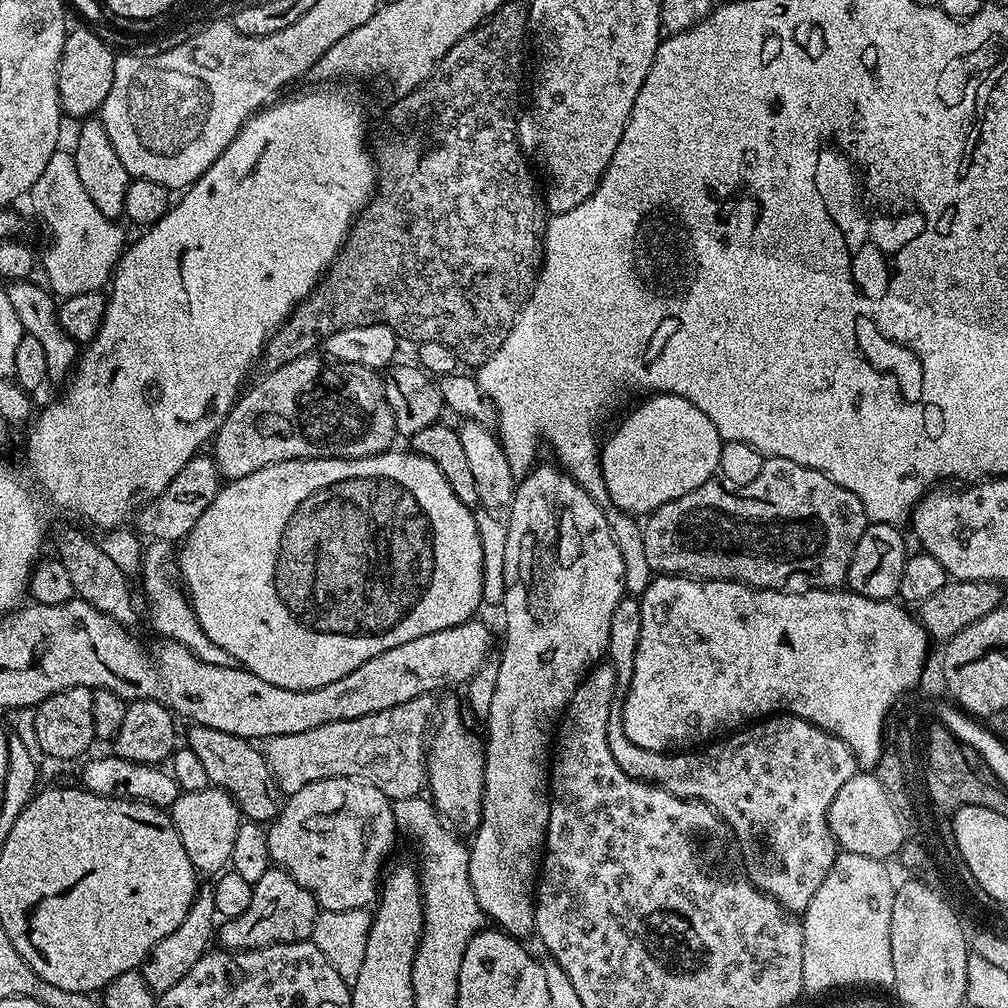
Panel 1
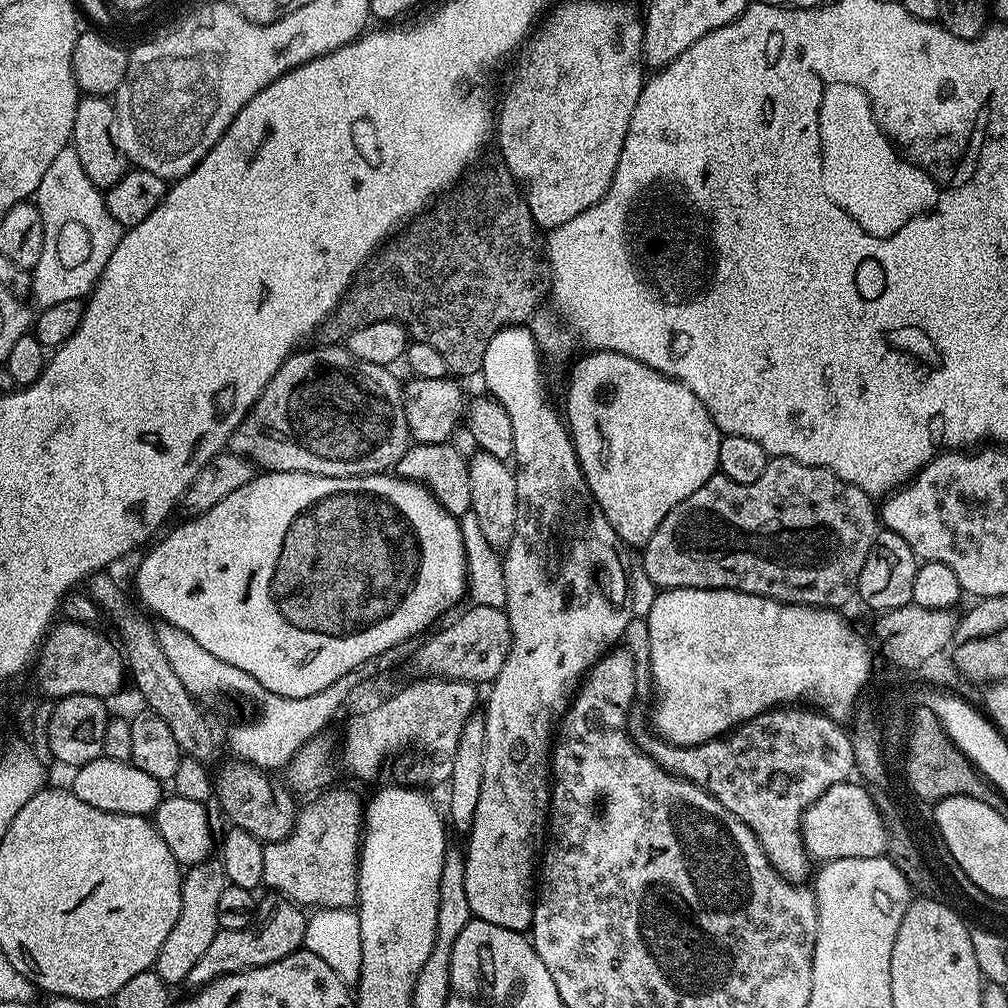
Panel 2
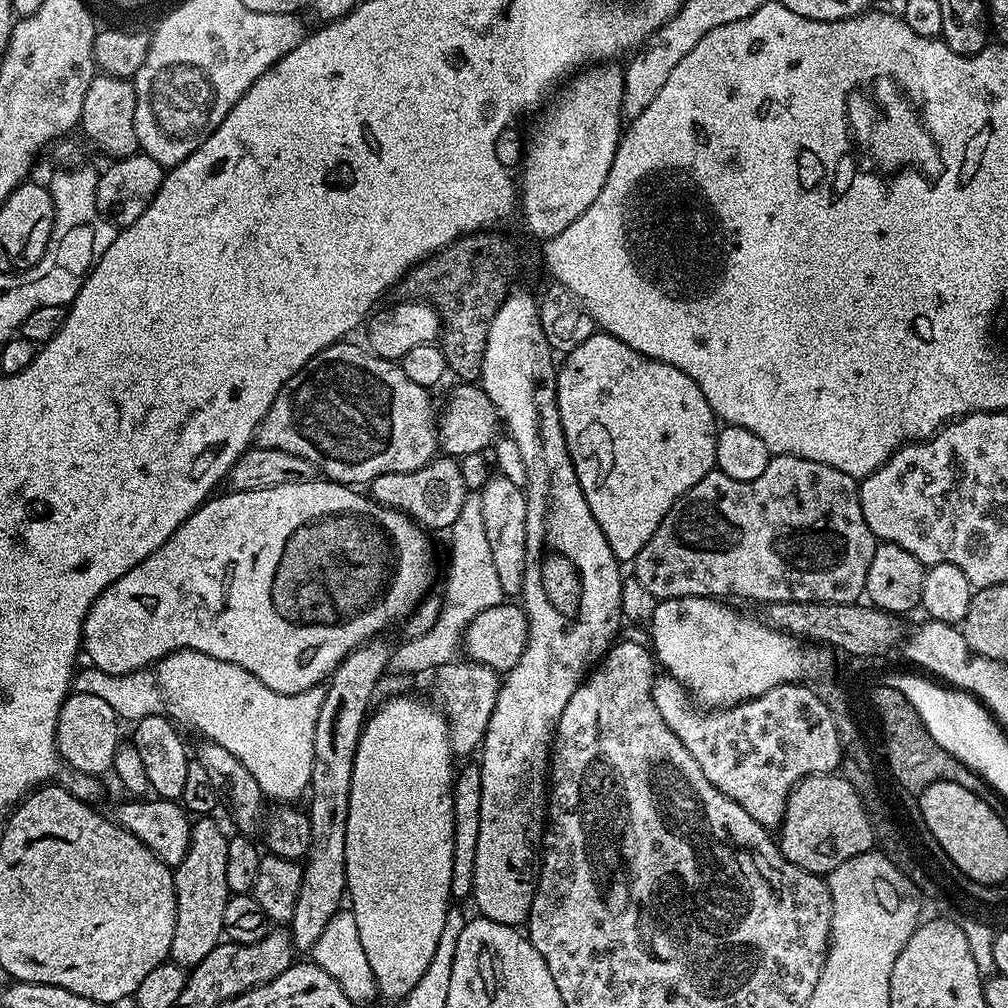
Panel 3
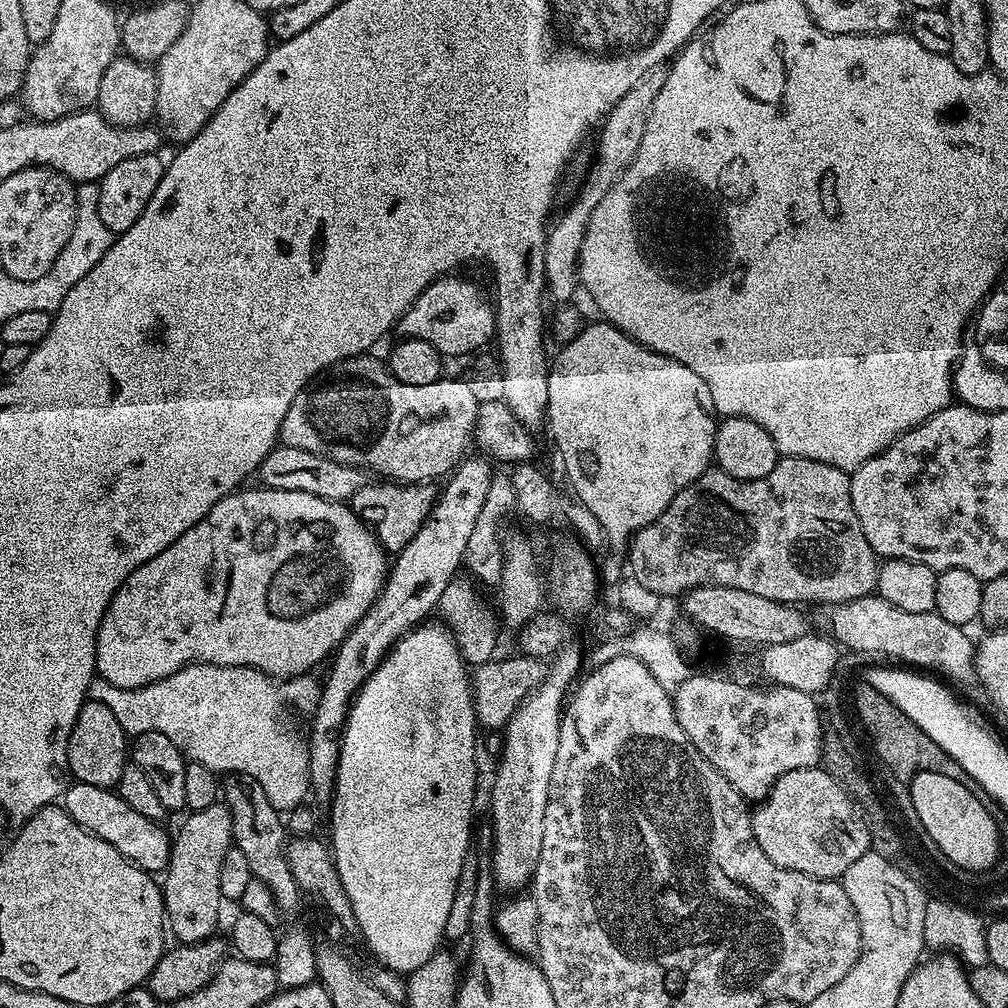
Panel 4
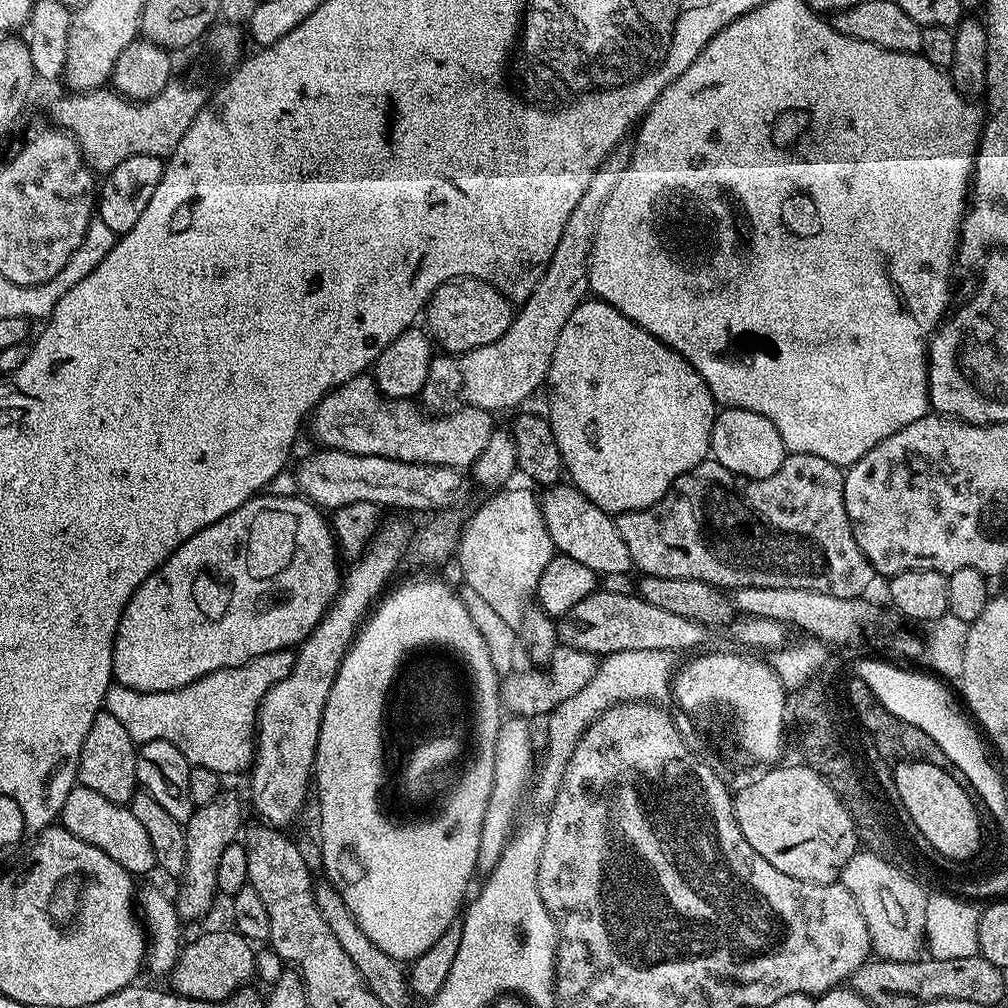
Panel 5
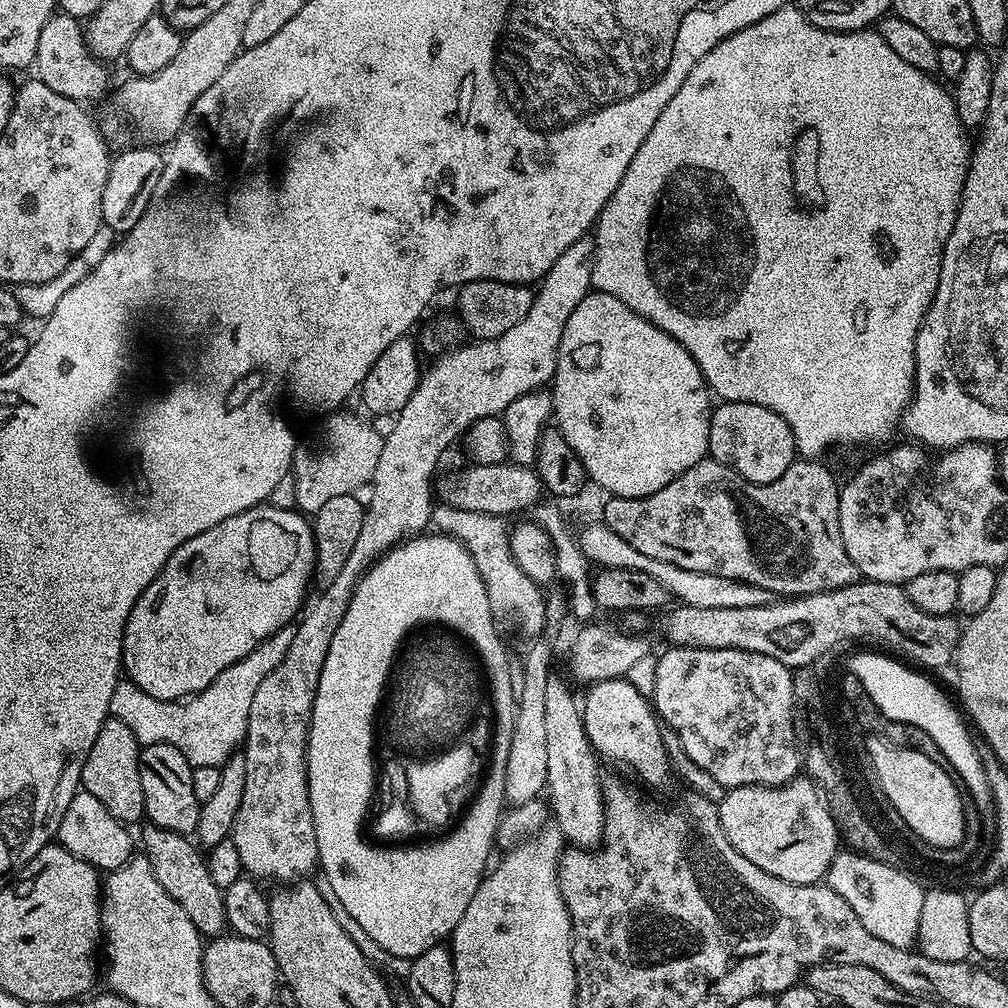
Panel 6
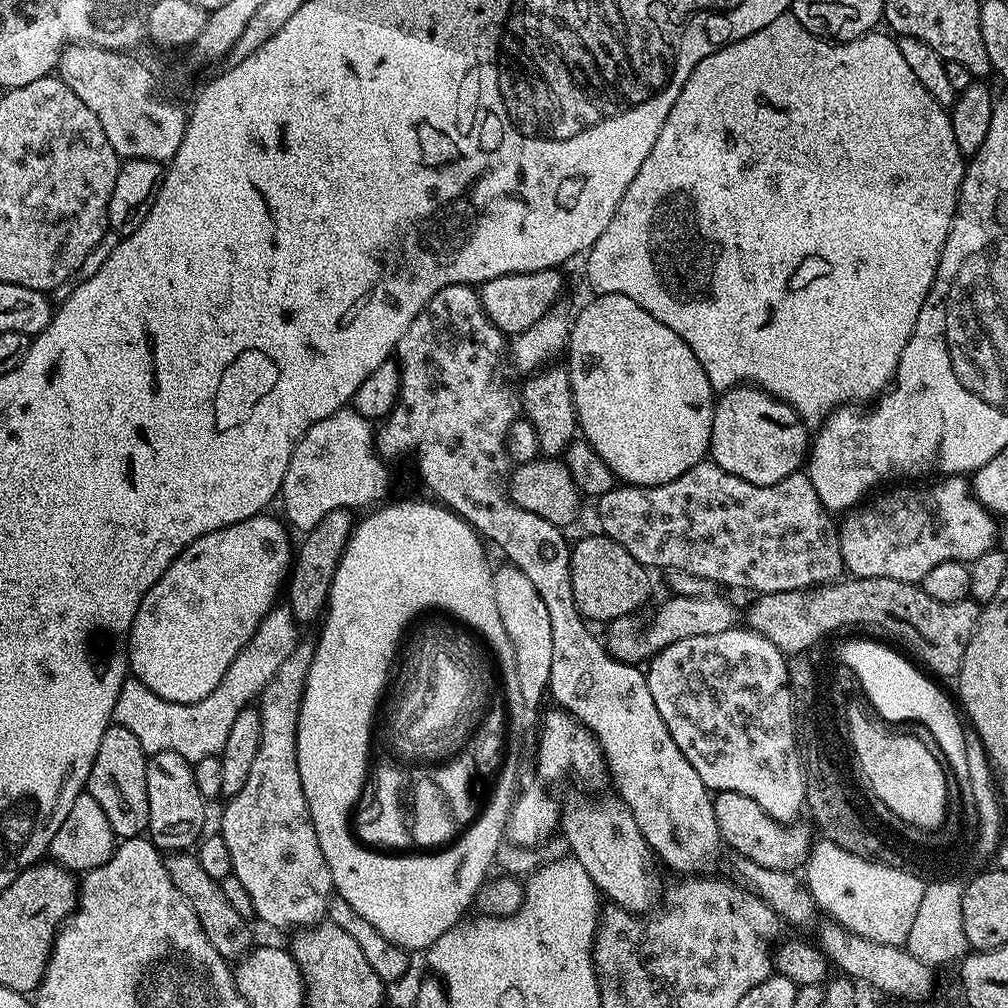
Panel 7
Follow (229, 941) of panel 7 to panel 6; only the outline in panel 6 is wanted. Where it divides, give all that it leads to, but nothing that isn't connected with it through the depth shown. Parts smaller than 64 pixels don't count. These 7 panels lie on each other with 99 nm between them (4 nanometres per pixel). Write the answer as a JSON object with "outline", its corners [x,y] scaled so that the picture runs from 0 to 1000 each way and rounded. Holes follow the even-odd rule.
{"outline":[[[147,815],[142,818],[139,829],[137,825],[137,837],[141,840],[142,848],[149,855],[149,863],[153,871],[157,871],[161,883],[185,903],[188,915],[198,924],[199,930],[213,931],[223,924],[222,911],[222,886],[212,874],[208,872],[206,854],[201,844],[194,845],[195,838],[188,830],[177,827],[173,823],[165,823],[161,819]]]}

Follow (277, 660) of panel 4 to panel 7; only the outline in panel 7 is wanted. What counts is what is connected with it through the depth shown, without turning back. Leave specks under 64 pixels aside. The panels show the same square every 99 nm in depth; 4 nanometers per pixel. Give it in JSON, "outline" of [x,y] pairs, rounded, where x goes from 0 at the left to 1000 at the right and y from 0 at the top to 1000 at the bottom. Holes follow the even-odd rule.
{"outline":[[[266,511],[249,512],[196,534],[177,550],[165,569],[141,593],[127,630],[127,662],[130,670],[153,685],[157,692],[182,698],[200,696],[220,677],[228,657],[232,657],[252,625],[256,625],[260,613],[279,594],[292,559],[292,540],[286,537],[287,525]]]}

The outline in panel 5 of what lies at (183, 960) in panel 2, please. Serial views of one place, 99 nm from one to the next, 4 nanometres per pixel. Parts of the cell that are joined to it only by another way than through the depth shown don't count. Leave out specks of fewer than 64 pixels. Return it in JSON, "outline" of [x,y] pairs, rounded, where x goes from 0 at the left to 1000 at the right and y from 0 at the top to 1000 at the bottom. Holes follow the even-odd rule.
{"outline":[[[219,784],[212,796],[204,796],[204,800],[194,802],[190,811],[183,817],[185,833],[185,859],[178,874],[179,882],[173,888],[175,906],[180,914],[198,913],[216,893],[214,872],[216,871],[216,855],[224,839],[235,836],[238,825],[238,794],[232,787]]]}

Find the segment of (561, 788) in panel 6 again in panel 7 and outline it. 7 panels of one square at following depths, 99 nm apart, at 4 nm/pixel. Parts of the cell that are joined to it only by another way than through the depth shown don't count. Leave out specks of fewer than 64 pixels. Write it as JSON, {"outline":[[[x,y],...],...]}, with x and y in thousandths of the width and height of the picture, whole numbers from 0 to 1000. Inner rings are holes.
{"outline":[[[615,793],[599,794],[596,798],[571,794],[564,802],[563,799],[558,806],[558,832],[568,851],[577,855],[596,890],[603,892],[604,889],[610,900],[632,907],[646,906],[652,900],[657,880],[651,870],[649,846],[641,831],[637,831],[629,808],[625,808]]]}

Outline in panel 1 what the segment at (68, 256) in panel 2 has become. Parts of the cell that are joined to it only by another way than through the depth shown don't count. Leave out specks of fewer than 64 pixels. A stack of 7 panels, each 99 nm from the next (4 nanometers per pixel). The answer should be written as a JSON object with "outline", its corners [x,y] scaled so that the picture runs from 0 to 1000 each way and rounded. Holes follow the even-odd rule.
{"outline":[[[58,149],[50,161],[46,161],[46,169],[42,169],[38,181],[34,181],[30,198],[44,202],[44,222],[52,229],[52,243],[42,254],[42,266],[48,269],[47,285],[60,296],[102,287],[119,261],[125,237],[118,226],[120,223],[107,218],[105,212],[89,200],[89,192],[85,192],[77,178],[77,165],[73,165],[70,150]]]}

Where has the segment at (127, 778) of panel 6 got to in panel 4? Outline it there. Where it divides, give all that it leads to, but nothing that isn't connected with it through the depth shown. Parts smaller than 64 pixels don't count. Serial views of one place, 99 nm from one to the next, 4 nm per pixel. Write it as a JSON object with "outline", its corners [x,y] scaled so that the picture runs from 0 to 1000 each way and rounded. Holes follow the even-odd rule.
{"outline":[[[84,694],[77,712],[73,716],[73,724],[67,730],[67,763],[68,767],[81,778],[101,780],[114,783],[121,772],[121,764],[125,751],[129,746],[129,734],[117,720],[113,707],[101,696]]]}

